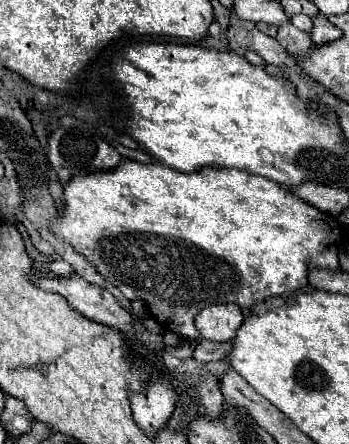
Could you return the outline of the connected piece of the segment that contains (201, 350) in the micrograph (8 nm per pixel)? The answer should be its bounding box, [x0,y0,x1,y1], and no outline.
[193,339,233,361]

